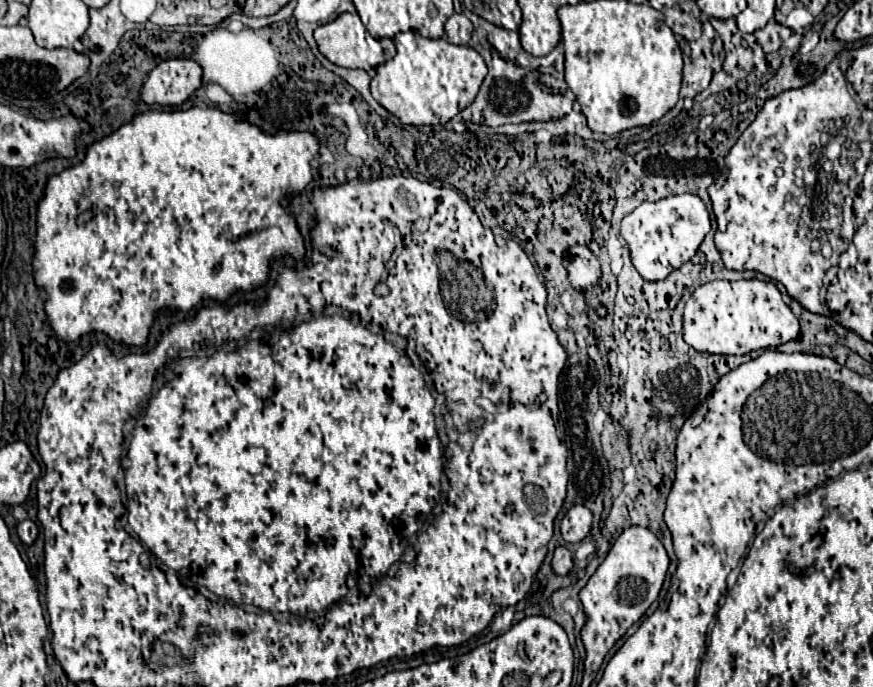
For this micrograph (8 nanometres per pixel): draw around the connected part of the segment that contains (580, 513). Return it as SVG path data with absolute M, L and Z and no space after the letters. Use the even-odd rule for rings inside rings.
M573 506L561 522L561 536L567 542L581 542L591 532L591 520L593 514L589 508Z

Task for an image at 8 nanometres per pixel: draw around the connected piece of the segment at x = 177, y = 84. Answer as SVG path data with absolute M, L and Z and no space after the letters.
M165 60L147 76L139 100L145 104L181 106L203 84L203 70L195 60Z

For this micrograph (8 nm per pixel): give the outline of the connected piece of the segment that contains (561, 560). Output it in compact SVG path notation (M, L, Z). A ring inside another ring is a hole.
M559 546L553 556L553 570L557 574L569 574L571 568L573 568L573 554L567 548Z

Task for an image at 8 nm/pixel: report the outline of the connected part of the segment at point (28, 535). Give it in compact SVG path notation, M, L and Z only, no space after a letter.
M23 520L23 522L17 524L17 534L19 534L23 544L33 544L35 538L37 538L37 532L39 532L37 524L31 522L31 520Z

